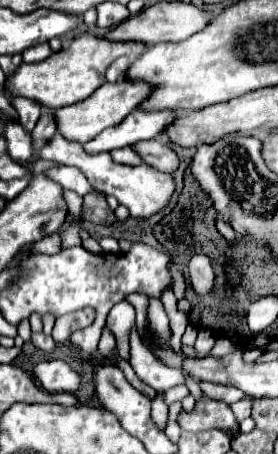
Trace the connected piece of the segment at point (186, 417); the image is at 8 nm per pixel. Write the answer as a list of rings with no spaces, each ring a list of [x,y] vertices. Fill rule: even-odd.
[[[201,392],[201,398],[195,402],[191,412],[181,410],[177,416],[177,424],[181,430],[189,432],[203,432],[203,430],[225,430],[231,436],[239,434],[239,422],[229,404],[221,400],[211,400]]]

